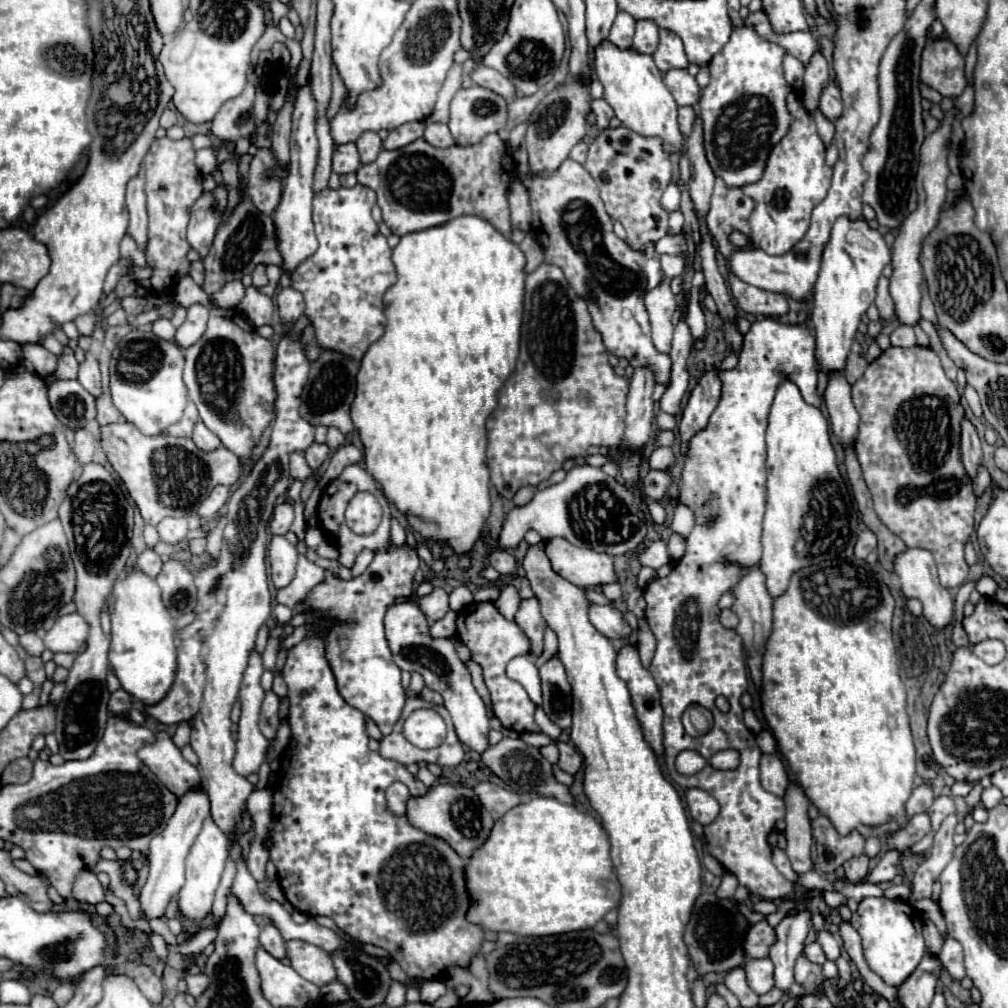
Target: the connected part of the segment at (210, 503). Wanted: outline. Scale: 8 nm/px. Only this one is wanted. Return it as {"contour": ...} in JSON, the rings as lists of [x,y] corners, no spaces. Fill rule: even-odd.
{"contour":[[[216,485],[216,487],[212,489],[212,493],[210,493],[210,495],[202,501],[202,505],[198,507],[198,515],[200,515],[200,517],[206,517],[206,519],[216,517],[216,515],[224,509],[228,497],[230,497],[230,487],[226,487],[226,485]]]}

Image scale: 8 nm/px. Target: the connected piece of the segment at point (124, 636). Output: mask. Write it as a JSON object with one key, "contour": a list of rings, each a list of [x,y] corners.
{"contour":[[[132,569],[114,585],[108,611],[111,619],[109,660],[114,675],[126,693],[144,705],[156,705],[156,701],[166,697],[176,677],[176,629],[174,619],[160,599],[160,587],[148,575]]]}

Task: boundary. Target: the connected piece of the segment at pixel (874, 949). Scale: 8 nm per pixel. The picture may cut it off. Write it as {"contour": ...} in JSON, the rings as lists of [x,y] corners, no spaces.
{"contour":[[[864,897],[858,903],[856,913],[852,913],[850,925],[860,933],[864,957],[874,973],[878,973],[884,983],[898,987],[922,961],[926,953],[922,937],[922,915],[906,901],[894,901],[888,897]]]}

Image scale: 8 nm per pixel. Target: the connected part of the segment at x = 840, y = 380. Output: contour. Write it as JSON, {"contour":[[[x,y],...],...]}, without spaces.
{"contour":[[[842,373],[828,375],[828,387],[824,393],[824,401],[830,415],[830,427],[842,449],[846,451],[848,445],[854,445],[858,433],[858,411],[852,403],[850,383],[844,379]]]}

